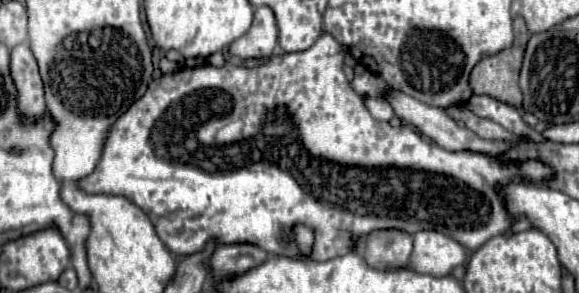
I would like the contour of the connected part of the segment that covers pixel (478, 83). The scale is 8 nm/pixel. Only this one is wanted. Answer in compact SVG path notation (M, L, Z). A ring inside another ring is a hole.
M523 18L513 20L515 42L511 48L483 58L471 72L471 88L475 94L487 94L515 108L521 106L523 94L519 88L519 70L523 62L523 52L529 40L529 30Z

